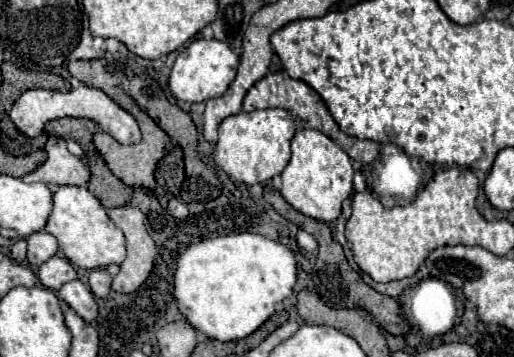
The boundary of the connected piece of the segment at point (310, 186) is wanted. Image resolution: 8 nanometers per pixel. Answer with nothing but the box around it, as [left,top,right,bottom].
[280,130,352,222]

